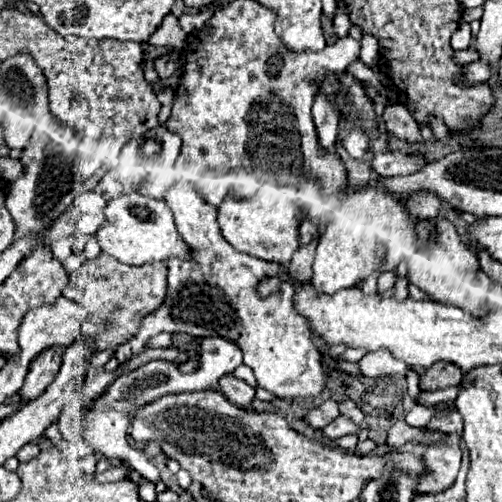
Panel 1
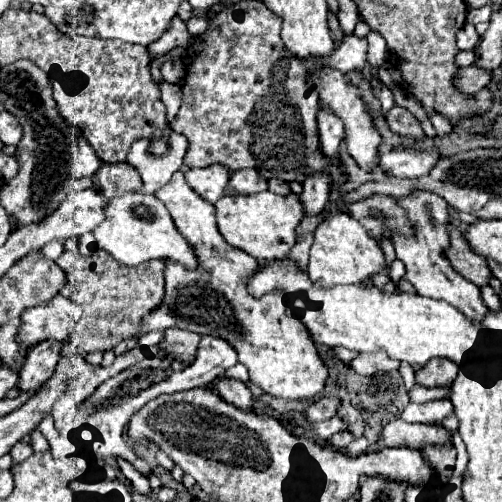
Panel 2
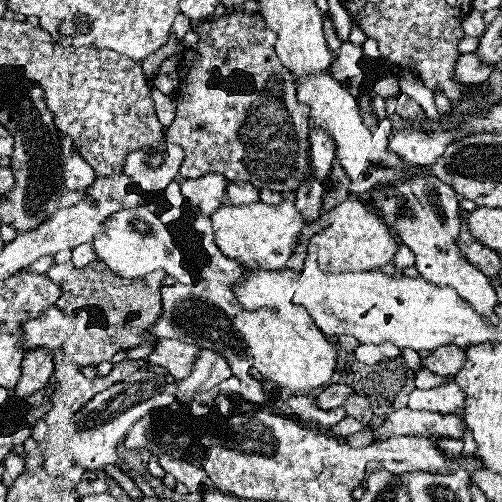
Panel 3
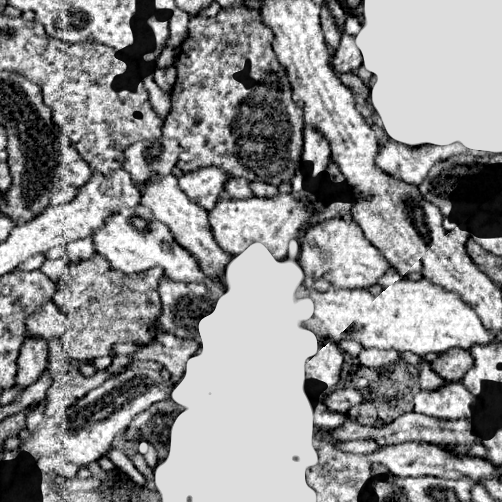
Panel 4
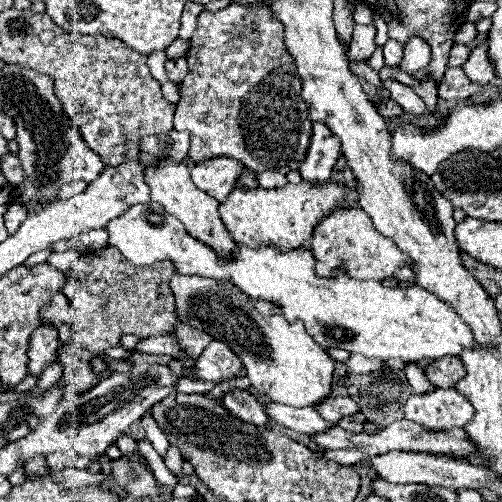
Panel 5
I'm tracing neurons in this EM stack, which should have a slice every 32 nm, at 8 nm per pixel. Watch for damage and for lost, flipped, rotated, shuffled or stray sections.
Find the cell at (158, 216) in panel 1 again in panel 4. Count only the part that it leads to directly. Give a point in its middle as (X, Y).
(134, 242)

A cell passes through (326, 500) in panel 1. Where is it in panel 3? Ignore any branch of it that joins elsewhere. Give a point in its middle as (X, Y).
(258, 453)

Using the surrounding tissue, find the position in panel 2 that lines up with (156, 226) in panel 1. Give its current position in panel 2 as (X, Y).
(151, 224)

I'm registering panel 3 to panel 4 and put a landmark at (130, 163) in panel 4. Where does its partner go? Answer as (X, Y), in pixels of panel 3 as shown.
(134, 167)

